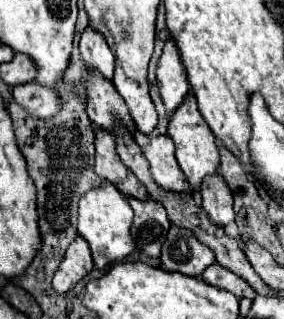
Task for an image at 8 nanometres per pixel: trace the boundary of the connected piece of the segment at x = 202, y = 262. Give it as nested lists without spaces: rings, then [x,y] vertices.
[[[172,224],[168,230],[160,260],[164,270],[186,276],[200,276],[210,264],[216,262],[208,246],[204,246],[190,230],[184,230],[176,224]]]

